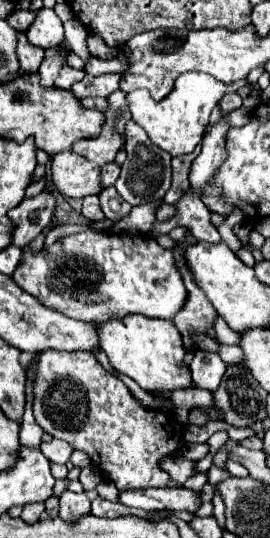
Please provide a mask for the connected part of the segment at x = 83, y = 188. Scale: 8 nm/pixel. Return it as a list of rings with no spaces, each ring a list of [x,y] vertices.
[[[70,150],[52,158],[52,180],[58,192],[70,198],[86,198],[102,192],[100,166]]]

